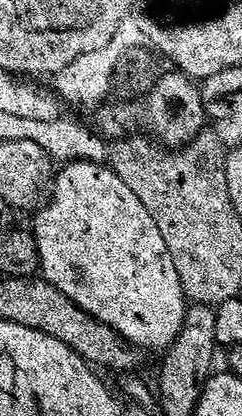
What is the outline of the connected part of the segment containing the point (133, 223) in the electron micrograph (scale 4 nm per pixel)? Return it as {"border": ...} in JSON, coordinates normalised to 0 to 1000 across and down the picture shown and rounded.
{"border":[[[318,385],[264,392],[248,404],[260,406],[248,413],[240,406],[236,421],[223,425],[219,450],[207,454],[186,498],[140,512],[149,519],[136,565],[161,603],[174,671],[236,688],[236,697],[252,697],[252,707],[269,707],[269,716],[302,716],[302,726],[318,726],[318,736],[335,736],[335,745],[384,755],[384,764],[401,764],[417,774],[434,774],[434,784],[483,793],[483,803],[500,803],[512,817],[529,817],[562,837],[579,841],[628,837],[645,851],[669,849],[731,813],[781,738],[781,724],[756,709],[748,668],[731,668],[731,639],[715,639],[715,620],[682,591],[682,572],[665,572],[665,553],[649,553],[649,534],[632,534],[616,505],[599,505],[599,495],[583,495],[583,476],[566,476],[566,466],[550,466],[550,457],[533,457],[533,447],[517,447],[517,438],[500,438],[500,428],[483,428],[483,418],[459,401]]]}

